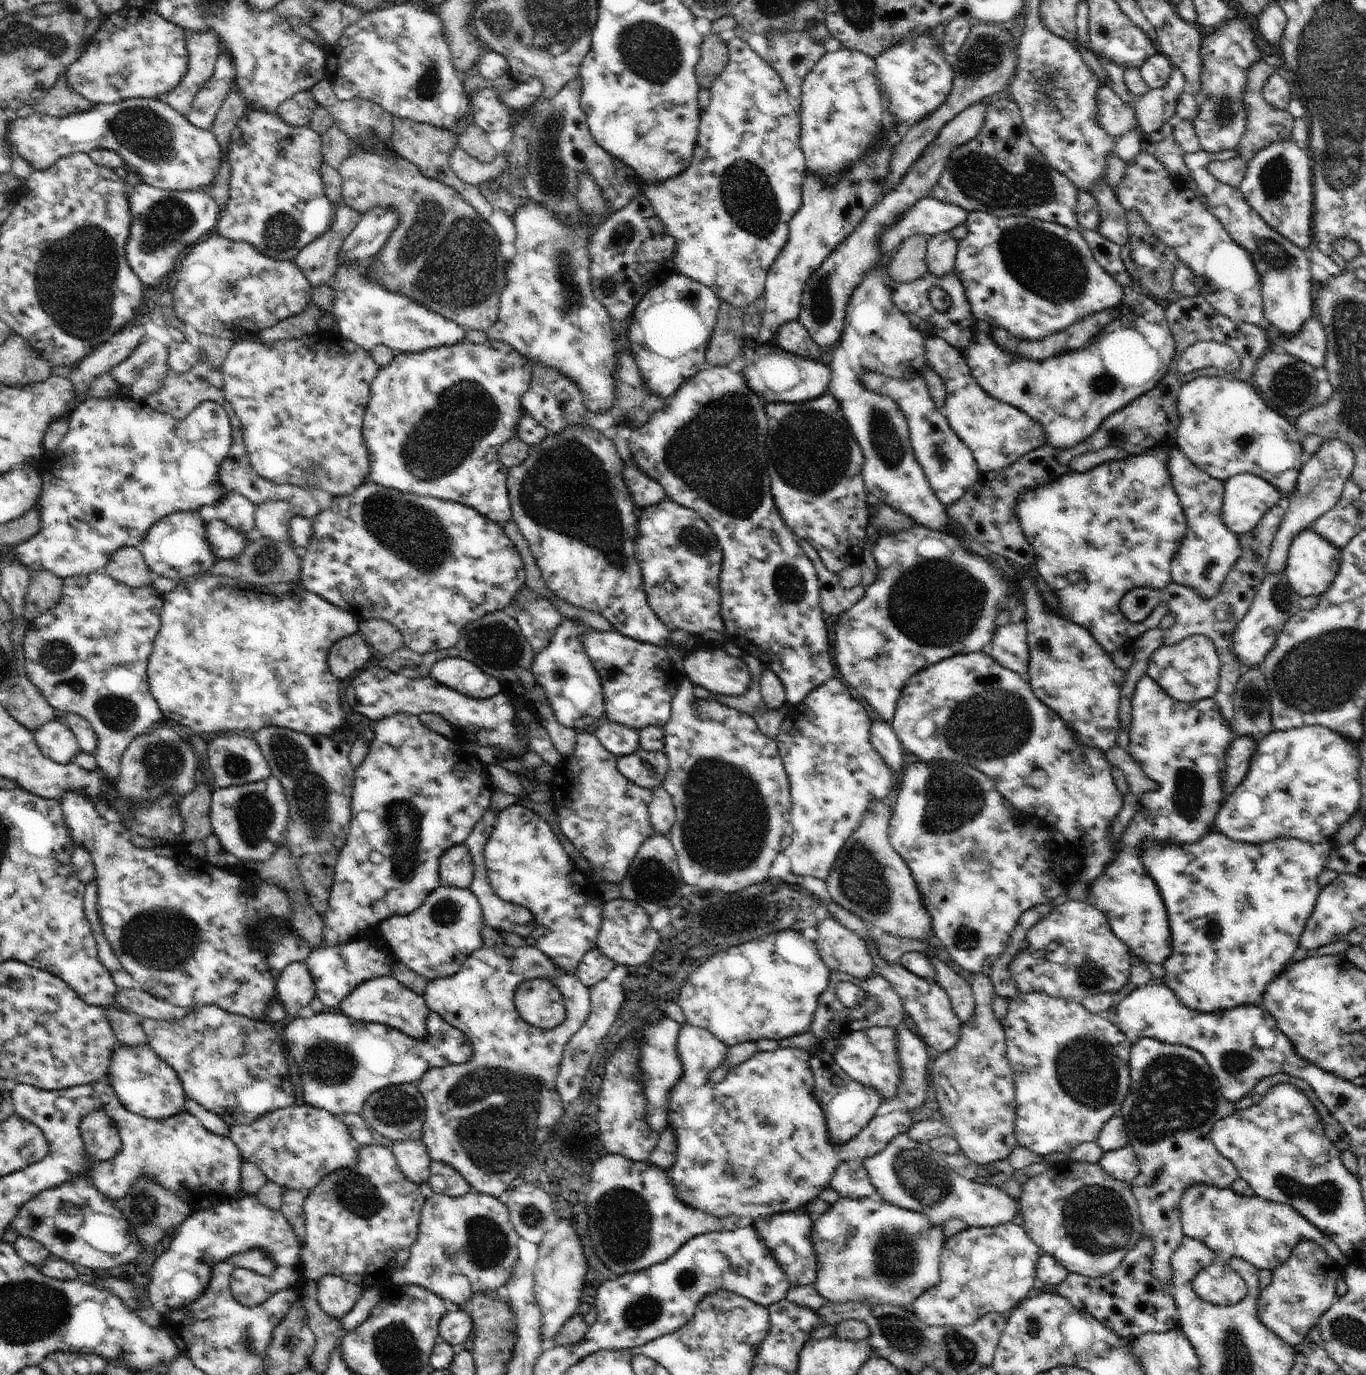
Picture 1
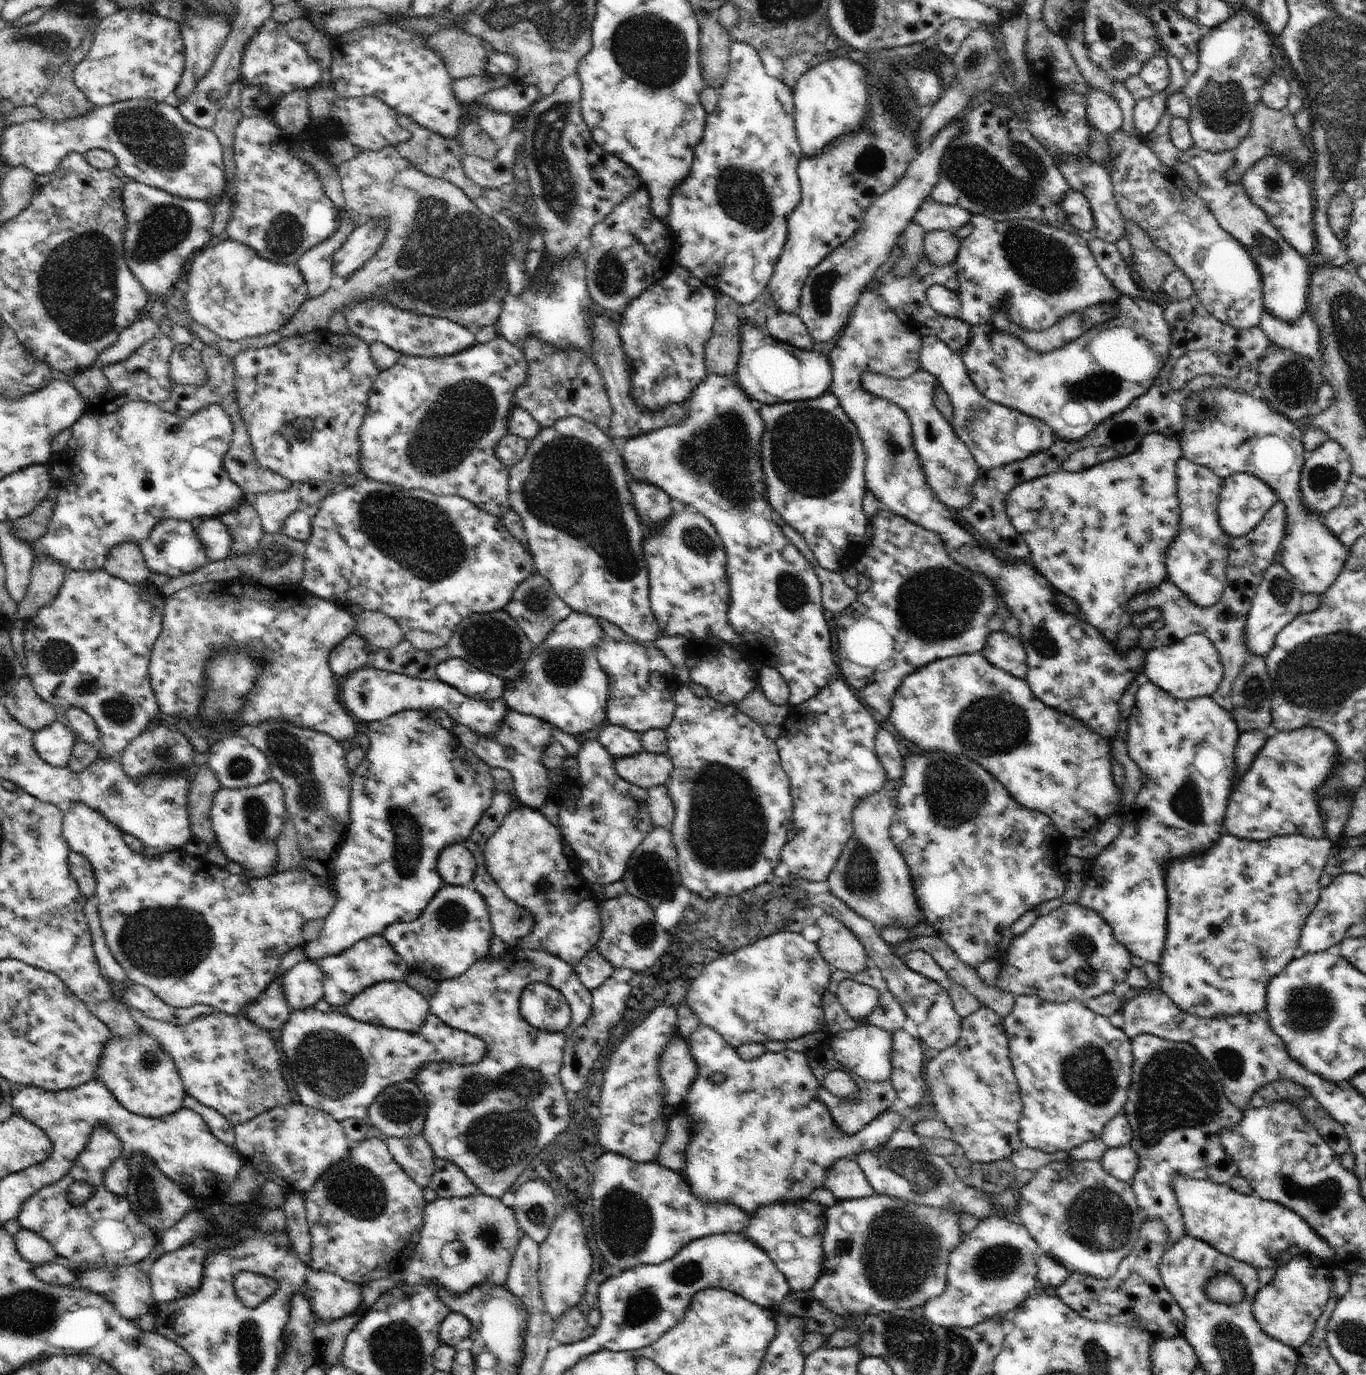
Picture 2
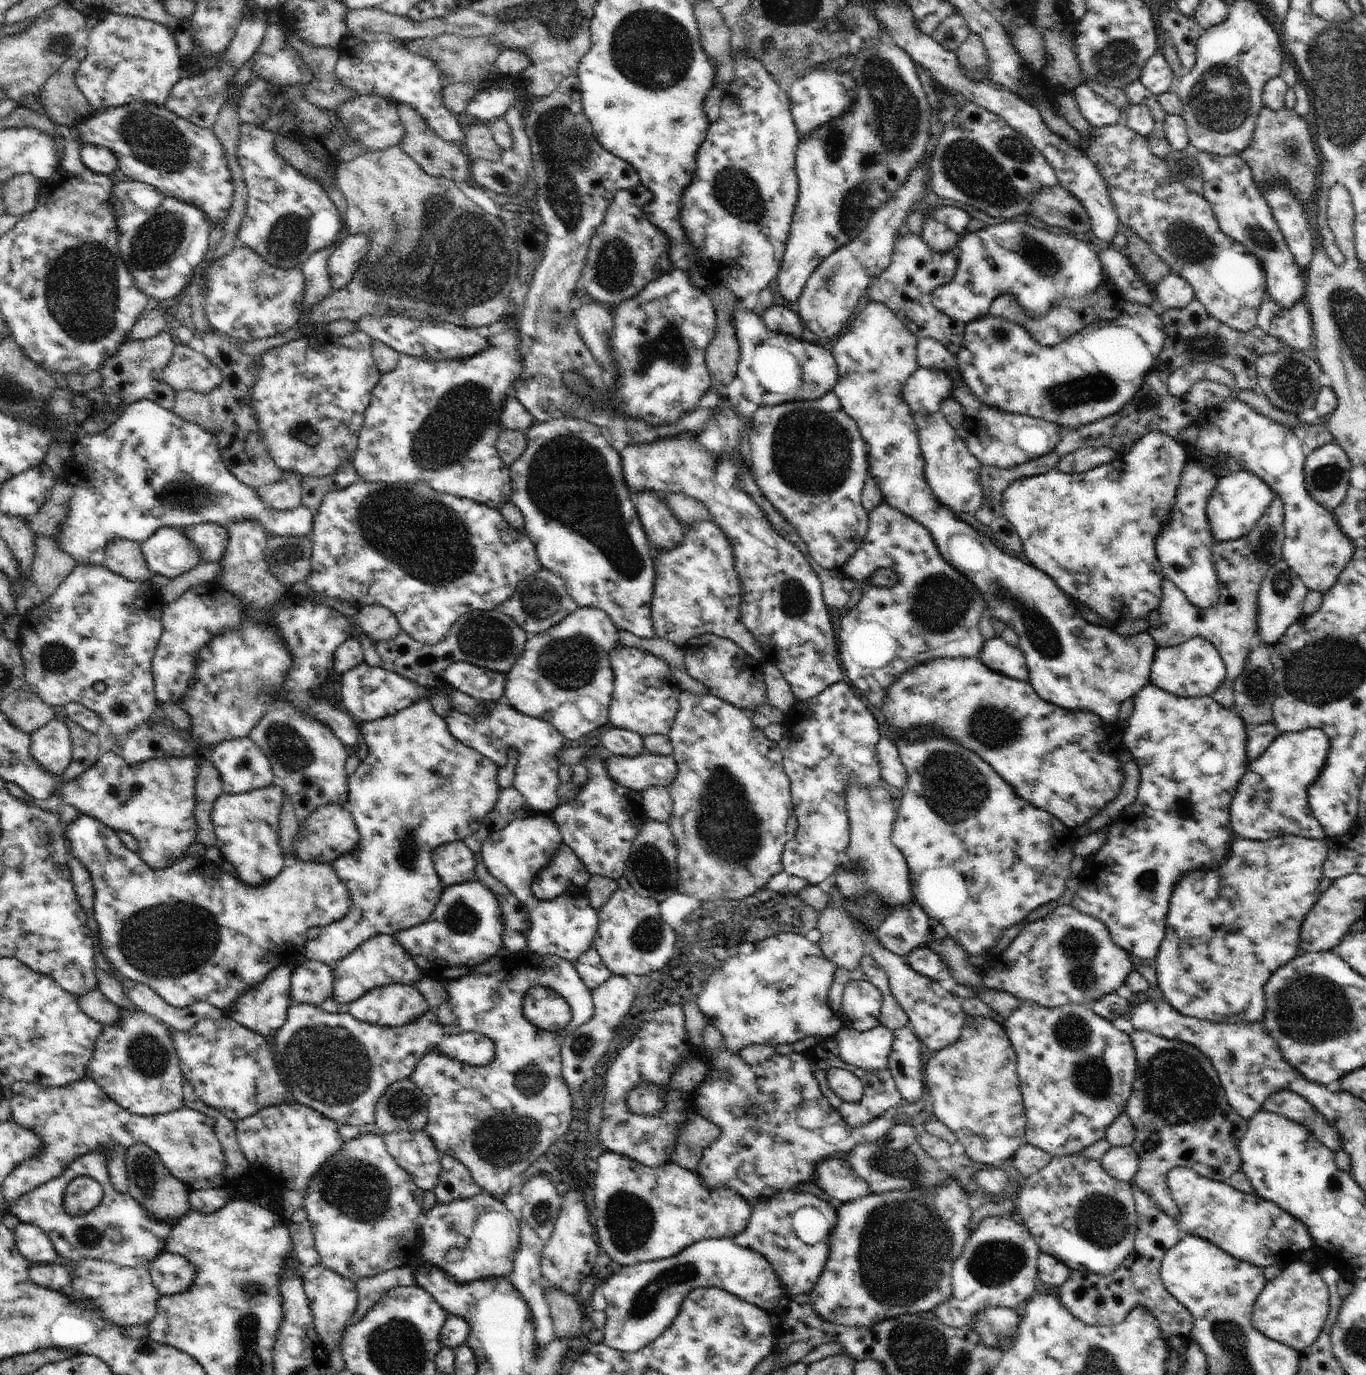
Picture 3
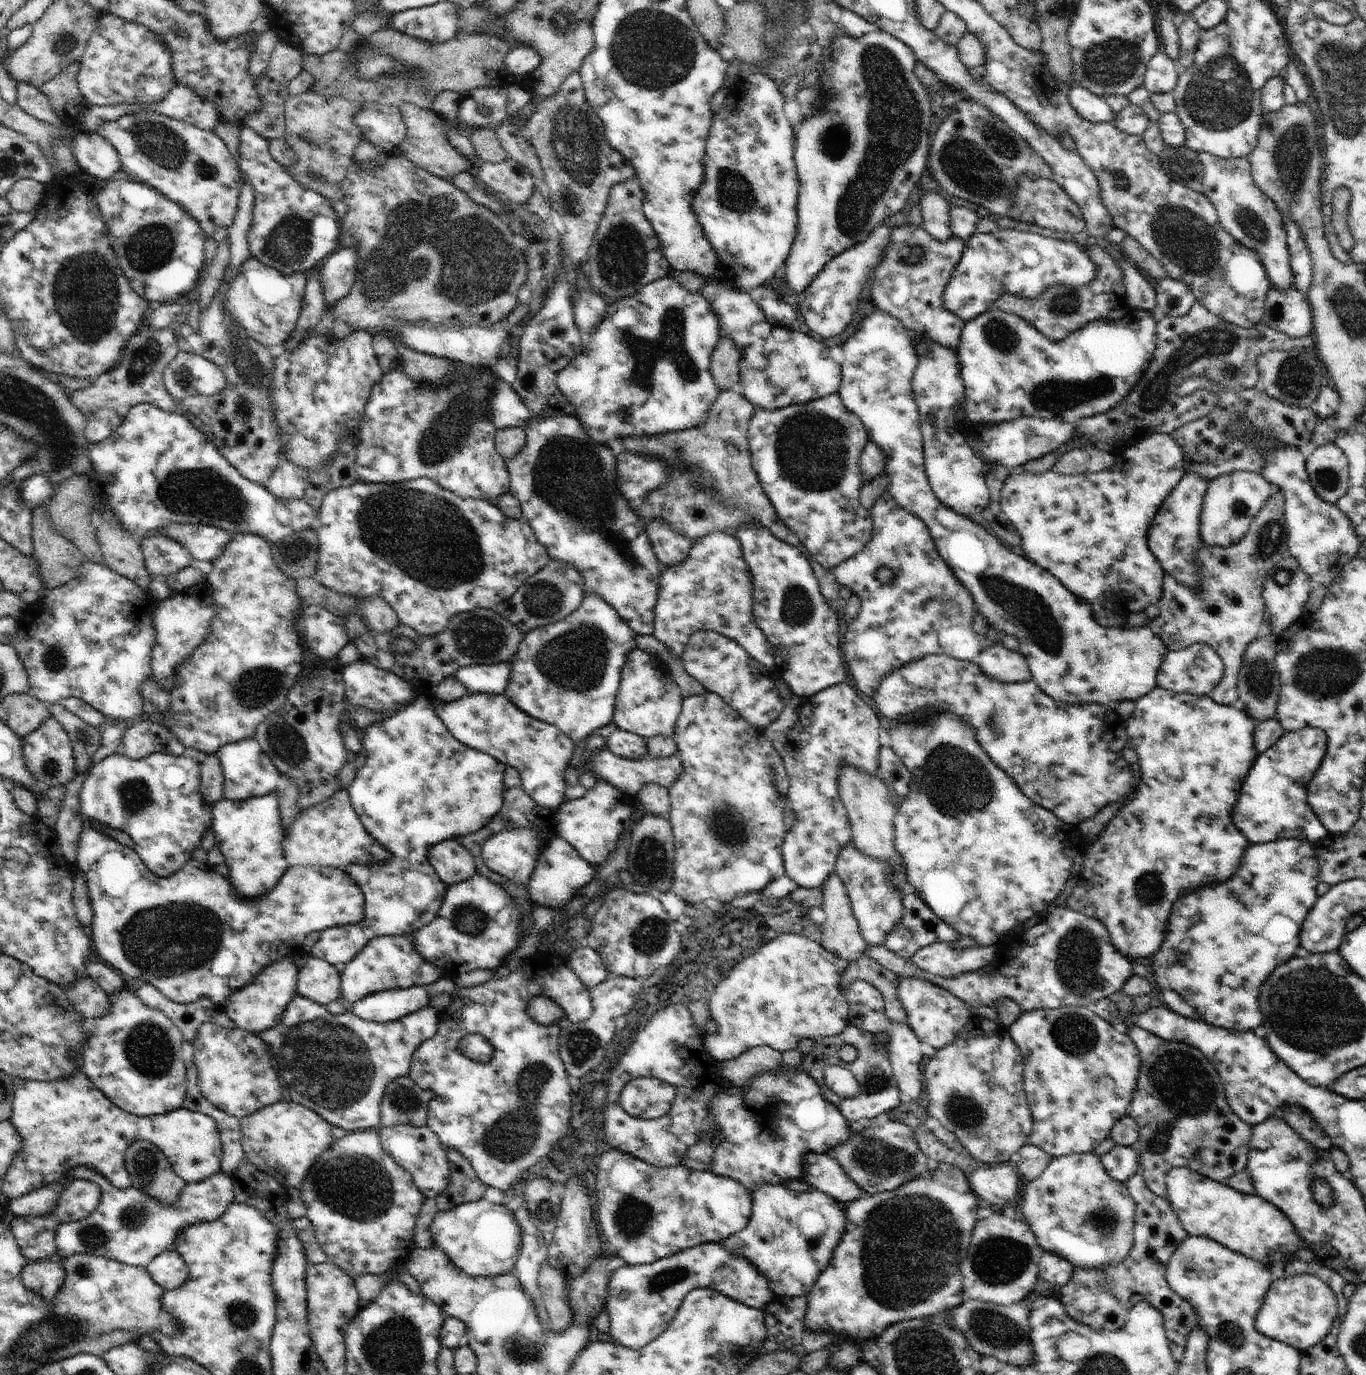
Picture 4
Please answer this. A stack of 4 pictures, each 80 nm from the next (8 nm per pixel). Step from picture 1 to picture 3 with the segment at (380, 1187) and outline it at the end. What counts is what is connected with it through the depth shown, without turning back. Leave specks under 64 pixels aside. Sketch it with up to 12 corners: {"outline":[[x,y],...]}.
{"outline":[[382,1134],[342,1143],[303,1206],[357,1283],[420,1252],[425,1192]]}

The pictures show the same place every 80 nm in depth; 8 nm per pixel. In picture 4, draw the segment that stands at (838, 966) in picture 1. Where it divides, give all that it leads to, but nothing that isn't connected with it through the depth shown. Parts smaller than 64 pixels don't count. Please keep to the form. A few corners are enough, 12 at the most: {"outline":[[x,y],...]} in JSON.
{"outline":[[832,873],[821,890],[822,947],[850,963],[868,945],[844,882]]}

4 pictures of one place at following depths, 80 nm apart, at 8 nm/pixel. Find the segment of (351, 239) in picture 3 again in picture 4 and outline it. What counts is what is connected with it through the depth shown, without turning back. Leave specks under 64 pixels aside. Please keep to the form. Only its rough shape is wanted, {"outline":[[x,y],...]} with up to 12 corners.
{"outline":[[339,247],[321,263],[326,309],[350,294],[358,250]]}

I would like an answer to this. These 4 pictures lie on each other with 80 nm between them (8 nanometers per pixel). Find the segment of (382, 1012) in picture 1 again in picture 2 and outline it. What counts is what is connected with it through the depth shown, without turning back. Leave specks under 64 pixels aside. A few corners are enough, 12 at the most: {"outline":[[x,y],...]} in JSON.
{"outline":[[405,982],[372,984],[346,1004],[363,1023],[418,1032],[429,1000]]}

